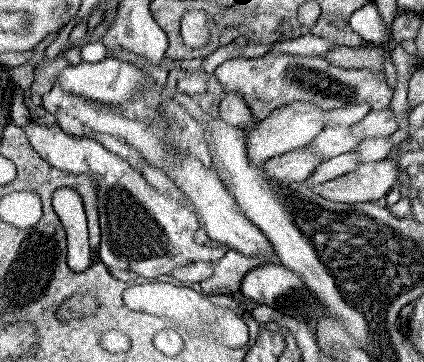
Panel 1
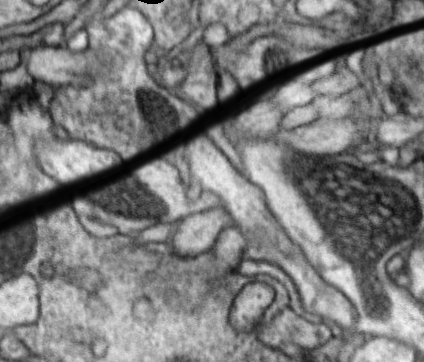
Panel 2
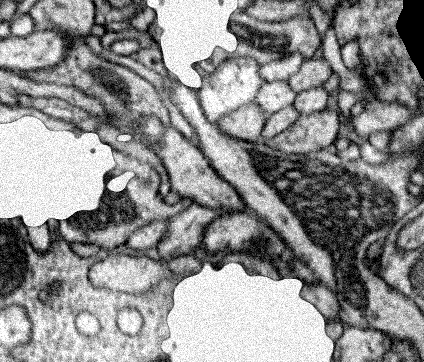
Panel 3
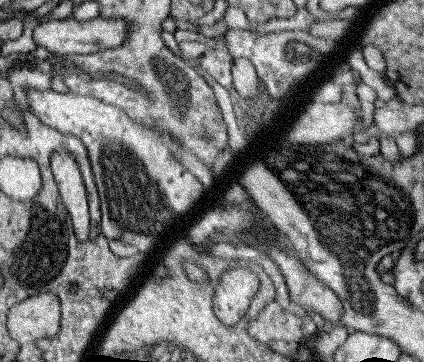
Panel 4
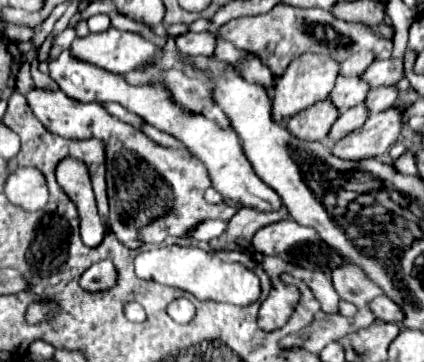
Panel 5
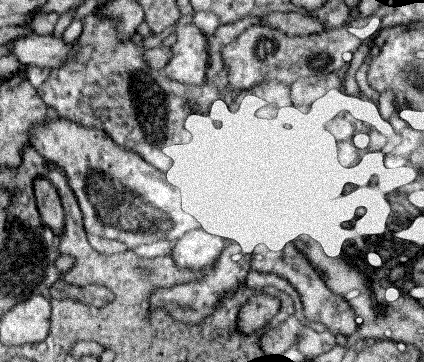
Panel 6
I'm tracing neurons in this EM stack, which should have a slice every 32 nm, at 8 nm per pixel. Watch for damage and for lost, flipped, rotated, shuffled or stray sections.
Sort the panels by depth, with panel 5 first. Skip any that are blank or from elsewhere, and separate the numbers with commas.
5, 1, 3, 4, 2, 6

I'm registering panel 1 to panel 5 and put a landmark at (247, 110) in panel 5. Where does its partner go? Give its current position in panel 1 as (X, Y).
(227, 148)

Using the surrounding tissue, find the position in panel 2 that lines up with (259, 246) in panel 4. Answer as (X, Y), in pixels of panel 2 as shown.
(275, 261)

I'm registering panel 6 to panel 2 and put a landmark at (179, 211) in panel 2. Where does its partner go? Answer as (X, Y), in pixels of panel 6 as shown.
(186, 226)

